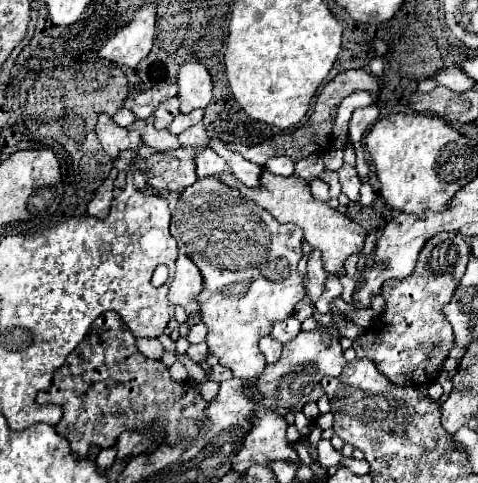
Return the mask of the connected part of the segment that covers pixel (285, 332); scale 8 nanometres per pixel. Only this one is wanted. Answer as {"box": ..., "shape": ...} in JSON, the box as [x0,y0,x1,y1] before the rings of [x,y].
{"box":[269,318,301,344],"shape":[[[287,318],[283,322],[275,322],[273,328],[271,328],[271,332],[269,332],[269,336],[275,338],[275,340],[279,340],[281,344],[285,344],[293,336],[297,336],[299,330],[301,330],[301,322],[297,318]]]}

